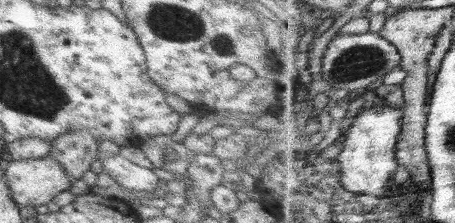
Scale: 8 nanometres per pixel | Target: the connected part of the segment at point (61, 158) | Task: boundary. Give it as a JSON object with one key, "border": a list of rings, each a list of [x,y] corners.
{"border":[[[69,130],[59,134],[49,145],[48,155],[59,162],[60,168],[72,183],[89,170],[90,162],[94,160],[97,152],[98,142],[83,130]]]}

